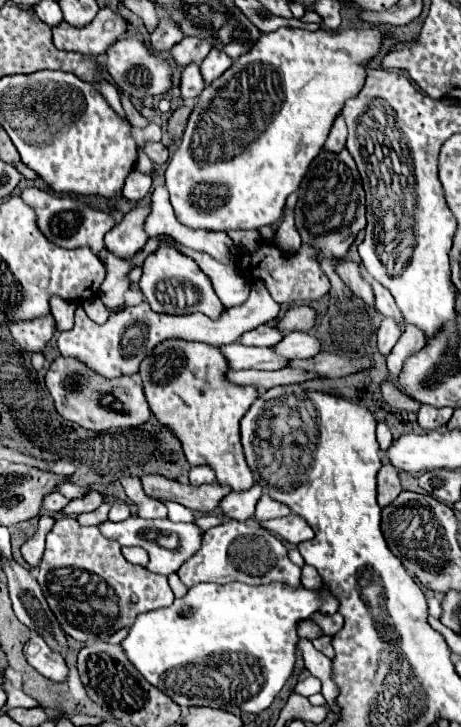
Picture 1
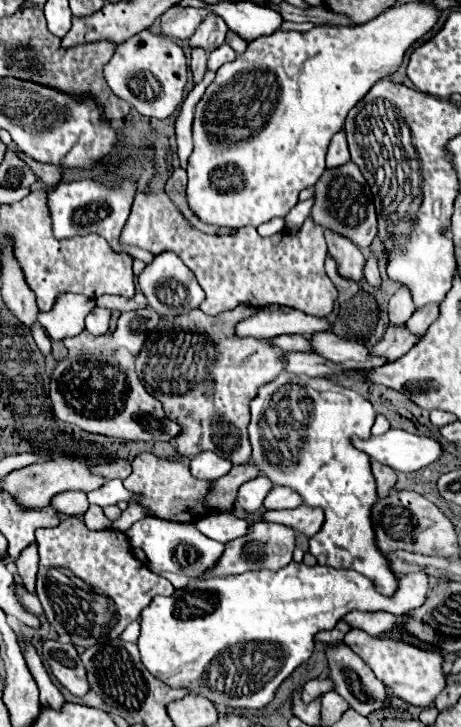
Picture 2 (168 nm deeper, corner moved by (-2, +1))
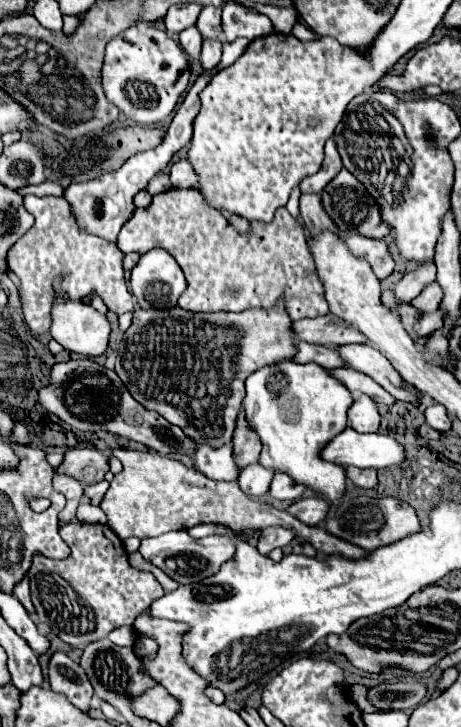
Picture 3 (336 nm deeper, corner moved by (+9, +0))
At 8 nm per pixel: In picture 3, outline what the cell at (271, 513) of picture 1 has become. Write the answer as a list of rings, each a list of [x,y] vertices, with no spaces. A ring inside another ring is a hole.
[[[277,472],[271,480],[269,494],[277,500],[297,500],[303,494],[303,490],[305,490],[305,486],[293,484],[293,480],[289,480],[289,476]]]

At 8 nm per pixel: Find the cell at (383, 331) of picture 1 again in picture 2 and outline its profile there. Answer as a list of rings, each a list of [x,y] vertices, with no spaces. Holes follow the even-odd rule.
[[[400,287],[388,303],[390,321],[392,323],[406,323],[414,311],[416,311],[416,305],[412,303],[412,295],[410,295],[408,287]]]

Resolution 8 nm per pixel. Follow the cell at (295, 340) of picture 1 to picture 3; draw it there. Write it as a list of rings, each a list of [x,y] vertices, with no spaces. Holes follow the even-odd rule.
[[[345,344],[345,346],[337,346],[335,350],[339,352],[339,356],[345,360],[345,364],[349,368],[367,374],[383,388],[389,388],[389,392],[395,398],[417,406],[417,400],[413,400],[413,396],[409,396],[409,392],[401,390],[399,372],[391,366],[391,362],[377,348],[373,348],[371,344]]]

